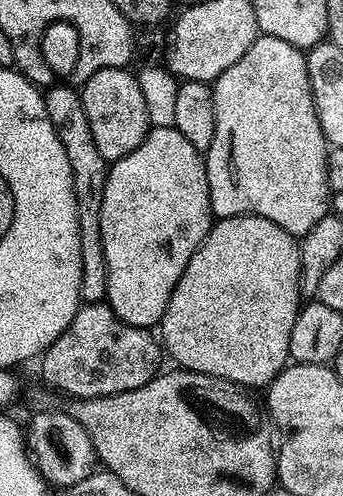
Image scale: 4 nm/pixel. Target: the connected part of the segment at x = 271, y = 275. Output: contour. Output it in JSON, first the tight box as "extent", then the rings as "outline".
{"extent":[161,215,300,387],"outline":[[[250,215],[246,217],[225,217],[216,220],[212,224],[209,235],[197,247],[193,259],[189,259],[189,267],[185,267],[177,287],[173,287],[173,295],[169,299],[167,309],[163,312],[161,345],[165,350],[166,356],[168,353],[176,361],[174,364],[180,369],[188,369],[191,373],[204,373],[210,377],[223,377],[226,381],[231,381],[235,385],[244,387],[252,387],[251,385],[266,387],[289,364],[291,356],[289,351],[289,334],[293,332],[293,323],[297,319],[300,308],[299,241],[292,237],[289,231],[277,227],[277,223],[273,223],[264,217],[253,217]]]}

